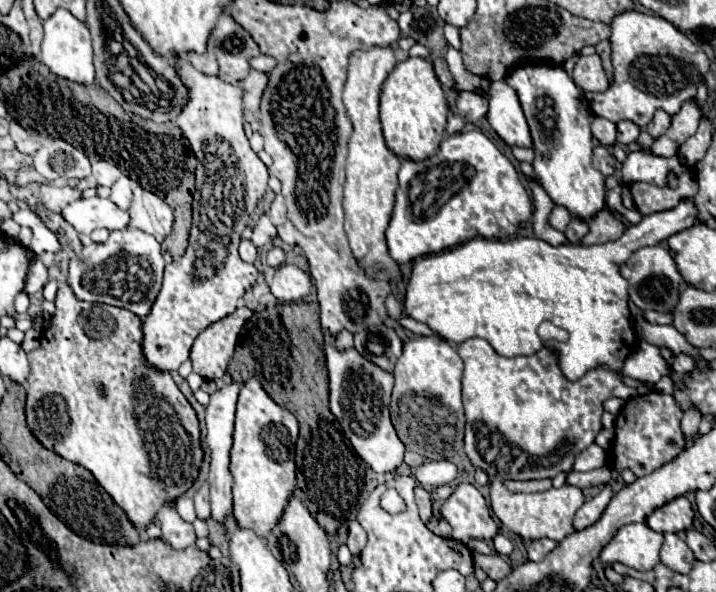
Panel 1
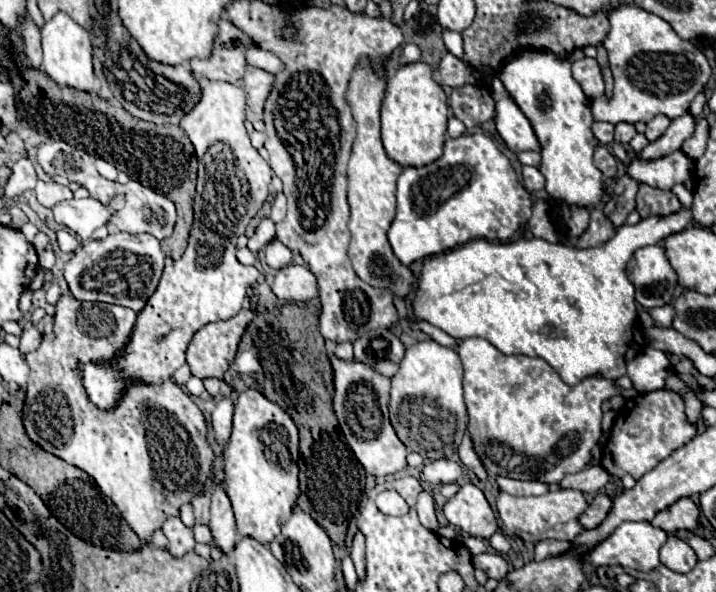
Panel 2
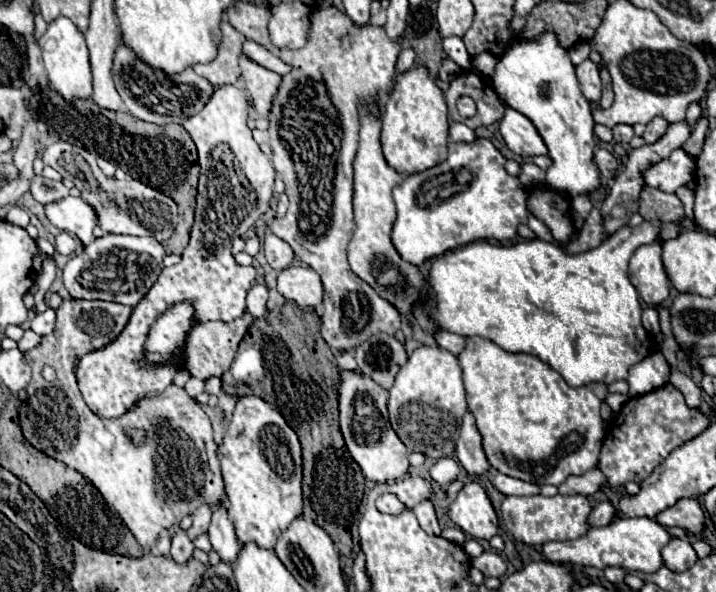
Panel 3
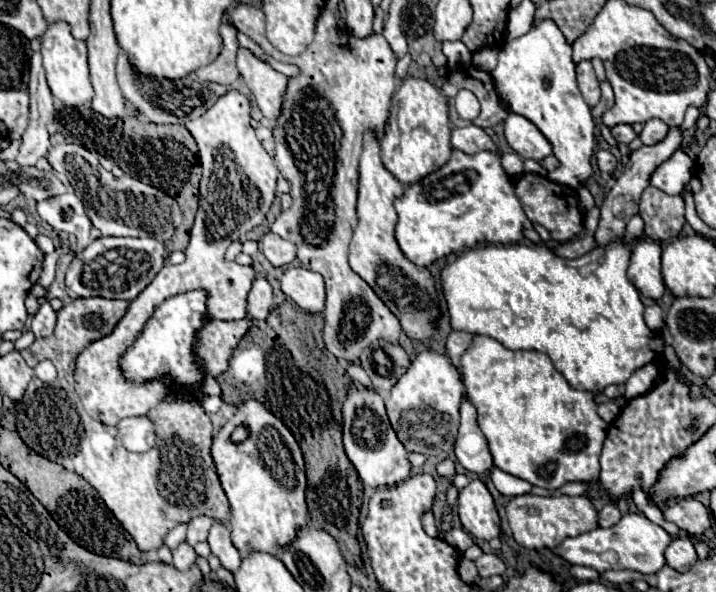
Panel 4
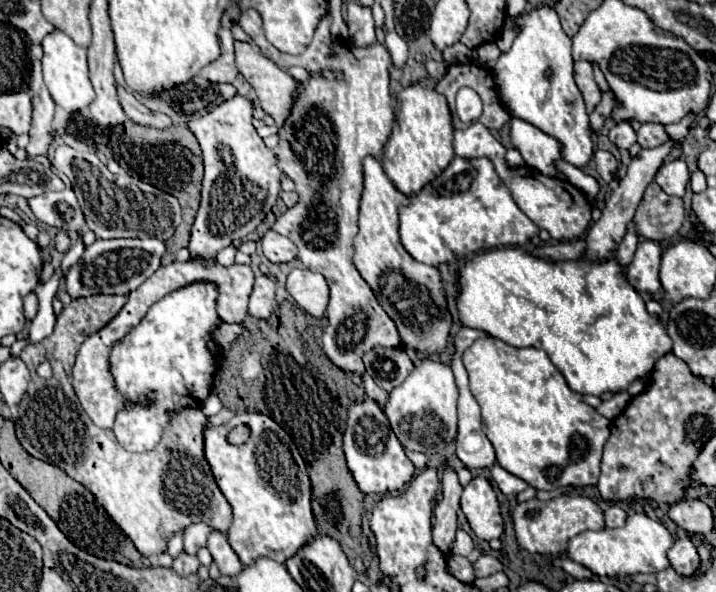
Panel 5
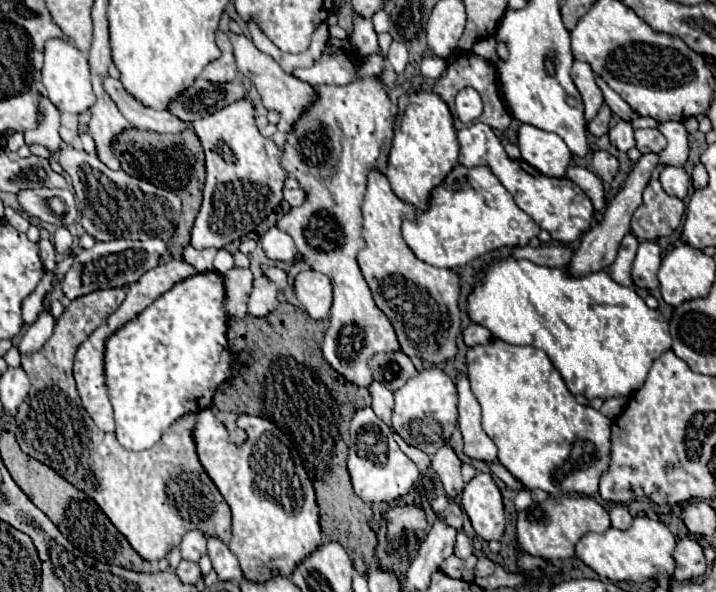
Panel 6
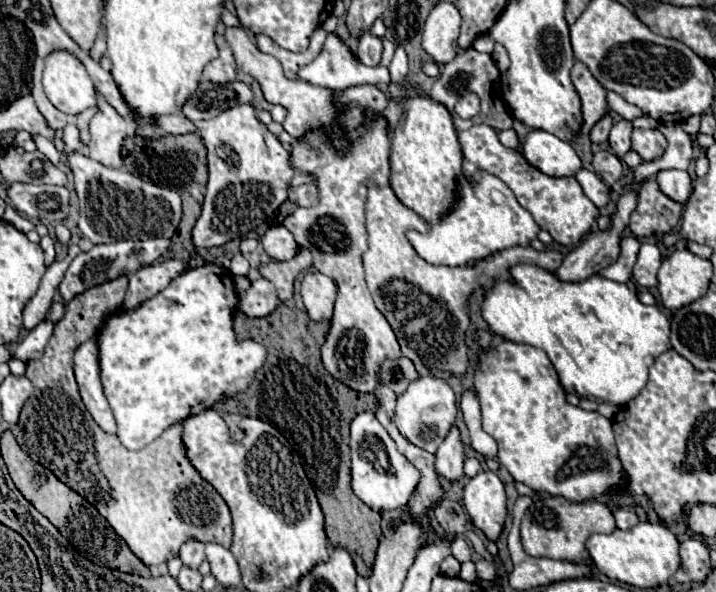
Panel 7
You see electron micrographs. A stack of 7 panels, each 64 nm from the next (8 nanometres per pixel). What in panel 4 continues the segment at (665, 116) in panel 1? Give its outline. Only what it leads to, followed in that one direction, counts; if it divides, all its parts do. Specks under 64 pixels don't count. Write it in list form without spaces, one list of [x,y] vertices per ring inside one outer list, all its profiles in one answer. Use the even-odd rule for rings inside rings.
[[[652,118],[652,120],[648,120],[648,122],[644,124],[644,130],[642,130],[642,134],[640,134],[640,140],[642,140],[644,144],[656,144],[656,142],[660,142],[666,134],[668,134],[668,124],[664,124],[662,120]]]

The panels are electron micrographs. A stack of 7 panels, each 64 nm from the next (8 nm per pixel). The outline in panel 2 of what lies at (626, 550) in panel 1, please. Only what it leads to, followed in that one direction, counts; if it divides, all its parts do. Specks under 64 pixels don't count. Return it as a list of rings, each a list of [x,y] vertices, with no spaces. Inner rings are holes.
[[[622,522],[604,542],[600,542],[592,552],[586,554],[586,562],[592,562],[596,566],[612,566],[620,564],[624,568],[634,568],[640,572],[650,572],[660,564],[658,552],[662,544],[666,542],[666,532],[660,528],[654,528],[650,522]]]

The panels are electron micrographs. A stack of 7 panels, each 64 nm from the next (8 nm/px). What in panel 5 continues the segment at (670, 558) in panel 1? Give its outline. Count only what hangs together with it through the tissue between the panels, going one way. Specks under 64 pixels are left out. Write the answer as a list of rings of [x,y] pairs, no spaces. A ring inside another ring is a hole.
[[[690,538],[674,540],[672,548],[668,550],[668,560],[670,560],[670,566],[682,576],[690,576],[692,572],[698,572],[700,568],[700,558]]]

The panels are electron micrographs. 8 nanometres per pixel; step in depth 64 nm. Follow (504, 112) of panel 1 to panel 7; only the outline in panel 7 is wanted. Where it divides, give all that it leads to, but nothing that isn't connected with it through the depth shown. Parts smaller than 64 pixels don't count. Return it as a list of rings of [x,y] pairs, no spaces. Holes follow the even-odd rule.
[[[544,130],[526,134],[522,140],[522,154],[534,168],[548,176],[574,176],[582,168],[574,148]]]

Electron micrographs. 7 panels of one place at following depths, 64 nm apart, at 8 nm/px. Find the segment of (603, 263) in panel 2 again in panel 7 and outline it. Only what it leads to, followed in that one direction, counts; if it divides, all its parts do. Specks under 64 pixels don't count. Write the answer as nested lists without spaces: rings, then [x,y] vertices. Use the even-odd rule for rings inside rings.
[[[516,264],[510,268],[510,280],[494,278],[492,288],[484,294],[480,304],[480,316],[494,334],[516,344],[530,344],[544,350],[554,364],[564,390],[598,404],[610,402],[622,406],[632,400],[632,396],[644,388],[648,368],[670,348],[670,322],[664,312],[658,306],[642,304],[638,294],[626,284],[612,282],[600,274],[582,282],[562,282],[554,272],[540,266]]]

